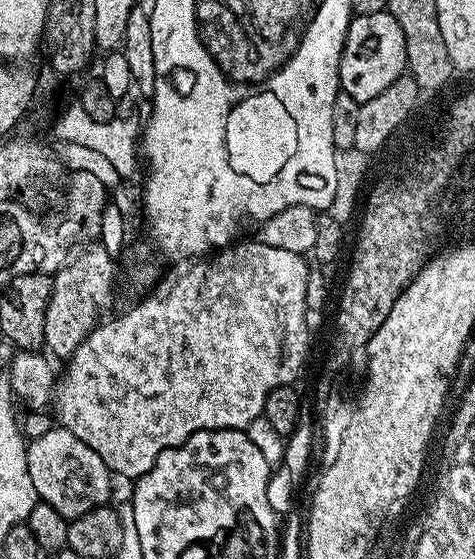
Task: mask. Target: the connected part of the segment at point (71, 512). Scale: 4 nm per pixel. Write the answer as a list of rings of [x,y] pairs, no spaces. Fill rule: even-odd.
[[[52,428],[32,439],[25,447],[25,467],[32,493],[37,493],[40,501],[51,504],[66,520],[83,516],[110,501],[112,473],[107,464],[103,464],[103,456],[87,448],[87,444],[83,444],[79,436],[71,436],[71,432]]]

